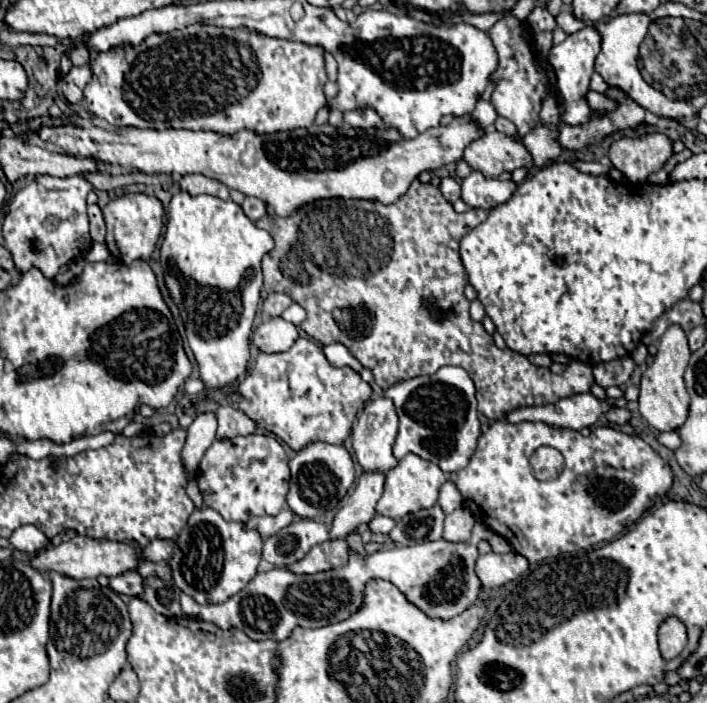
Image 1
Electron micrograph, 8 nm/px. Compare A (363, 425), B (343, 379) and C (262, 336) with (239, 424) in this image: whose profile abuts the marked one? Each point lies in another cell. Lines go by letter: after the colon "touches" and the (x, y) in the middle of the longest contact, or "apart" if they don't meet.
A: apart
B: touches (247, 416)
C: apart

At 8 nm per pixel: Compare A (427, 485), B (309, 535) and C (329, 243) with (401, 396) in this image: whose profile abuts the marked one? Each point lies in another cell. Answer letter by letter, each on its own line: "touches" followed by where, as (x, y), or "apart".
A: touches (425, 460)
B: apart
C: touches (435, 372)

